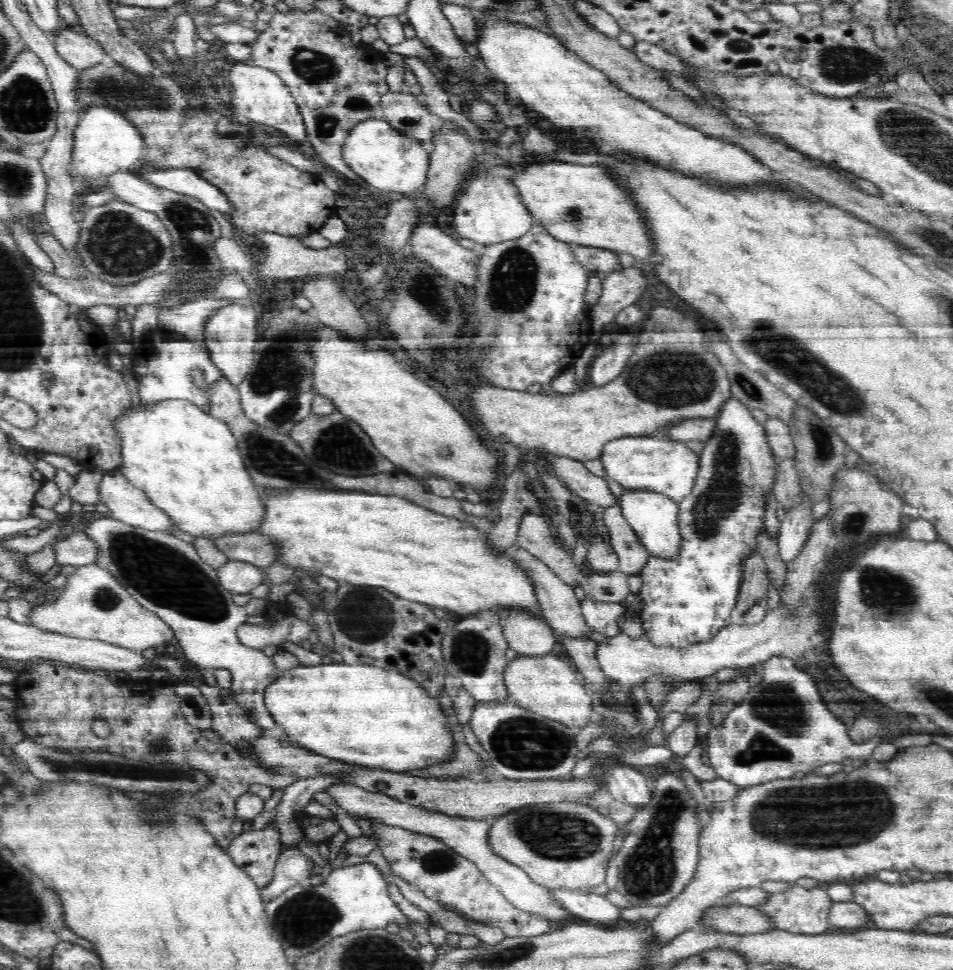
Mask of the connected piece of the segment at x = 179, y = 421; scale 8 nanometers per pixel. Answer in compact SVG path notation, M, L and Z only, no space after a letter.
M170 401L168 404L162 404L162 406L144 406L140 405L134 408L134 414L126 416L122 420L122 460L120 466L122 466L121 472L124 477L133 485L142 491L142 494L146 495L146 498L154 507L158 508L162 514L166 515L166 518L170 519L170 525L172 528L182 530L186 534L191 534L196 538L205 538L206 540L220 540L224 536L228 535L241 535L248 534L254 531L260 530L264 526L264 516L266 516L266 506L258 494L258 486L254 484L254 478L250 476L249 470L246 469L243 463L240 452L237 448L236 440L232 435L232 432L227 428L227 425L220 420L215 420L211 415L207 416L202 413L202 410L196 406L189 404L186 401Z

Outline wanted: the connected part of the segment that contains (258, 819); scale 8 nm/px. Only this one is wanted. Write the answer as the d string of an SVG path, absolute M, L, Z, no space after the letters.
M348 764L350 767L350 772L344 772L344 774L339 774L339 772L331 772L331 770L320 770L320 772L316 772L316 776L310 776L310 778L302 778L298 779L293 786L285 788L281 794L278 795L275 805L268 806L266 810L264 809L254 818L250 820L251 826L254 825L255 829L259 829L260 826L266 826L269 824L277 824L278 829L280 831L280 840L285 846L296 846L303 839L303 830L297 825L298 821L296 821L296 812L298 810L304 810L305 806L310 802L310 796L314 794L314 792L320 792L322 790L327 790L331 786L352 783L351 780L351 772L357 771L358 769L366 770L370 769L370 771L382 771L386 772L384 768L374 768L374 766L364 766L363 764Z

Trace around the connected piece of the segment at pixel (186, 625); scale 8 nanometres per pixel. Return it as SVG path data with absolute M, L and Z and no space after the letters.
M101 516L84 526L85 534L100 545L102 556L98 557L97 564L108 568L118 580L125 585L125 589L132 597L136 597L141 605L152 609L162 620L166 621L175 632L174 642L177 644L180 656L186 661L203 668L226 668L232 676L232 690L237 697L237 703L242 705L254 721L268 729L278 729L277 720L269 711L265 703L266 692L274 682L281 678L281 671L274 665L272 657L266 656L262 649L252 648L242 644L237 629L246 623L248 616L265 617L270 612L270 600L251 598L244 606L238 606L219 582L217 570L210 564L202 561L189 544L176 538L166 530L130 526L121 520Z

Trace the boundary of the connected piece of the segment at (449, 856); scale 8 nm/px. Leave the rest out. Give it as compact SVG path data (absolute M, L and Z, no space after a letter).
M352 814L352 817L358 821L360 828L366 828L367 825L370 827L376 845L394 867L395 873L410 882L427 898L456 908L456 911L466 914L474 921L500 928L505 937L532 938L549 934L554 930L552 925L548 927L542 920L531 919L531 916L513 908L496 886L482 874L475 862L458 854L441 838L386 824L363 814Z

